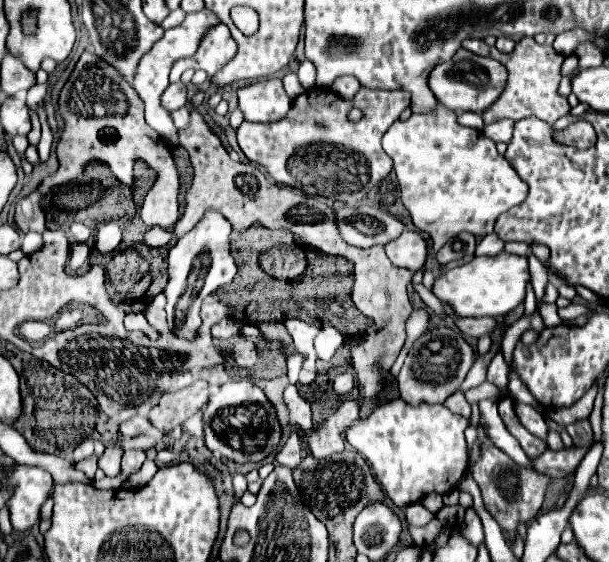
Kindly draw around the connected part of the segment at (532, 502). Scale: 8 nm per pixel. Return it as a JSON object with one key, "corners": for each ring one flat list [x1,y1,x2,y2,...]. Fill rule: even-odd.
{"corners":[[479,427,479,439,483,441,483,457,471,467,471,475,475,479,475,483,481,489,481,497,483,497,483,505,485,509,491,513,491,517,499,523,507,545,513,543,513,539,517,537,517,527,521,523,529,523,531,519,537,517,541,505,543,505,543,497,545,497,545,489,549,487,551,479,543,473,537,473,533,469,525,469,515,465,513,459,509,459,501,449,497,449,487,435,483,433,483,429]]}

